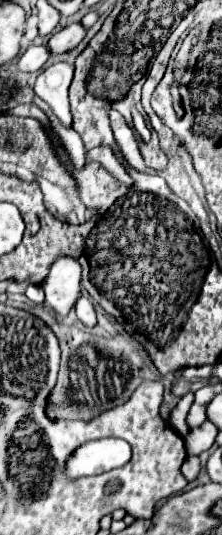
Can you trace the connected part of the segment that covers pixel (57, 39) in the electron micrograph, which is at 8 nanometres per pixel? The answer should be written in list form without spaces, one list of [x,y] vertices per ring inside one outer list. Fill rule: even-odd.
[[[70,24],[70,26],[62,28],[60,32],[56,32],[48,40],[46,48],[50,50],[50,54],[62,54],[62,52],[68,52],[68,50],[76,48],[82,42],[84,36],[86,36],[86,30],[84,30],[82,24]]]

